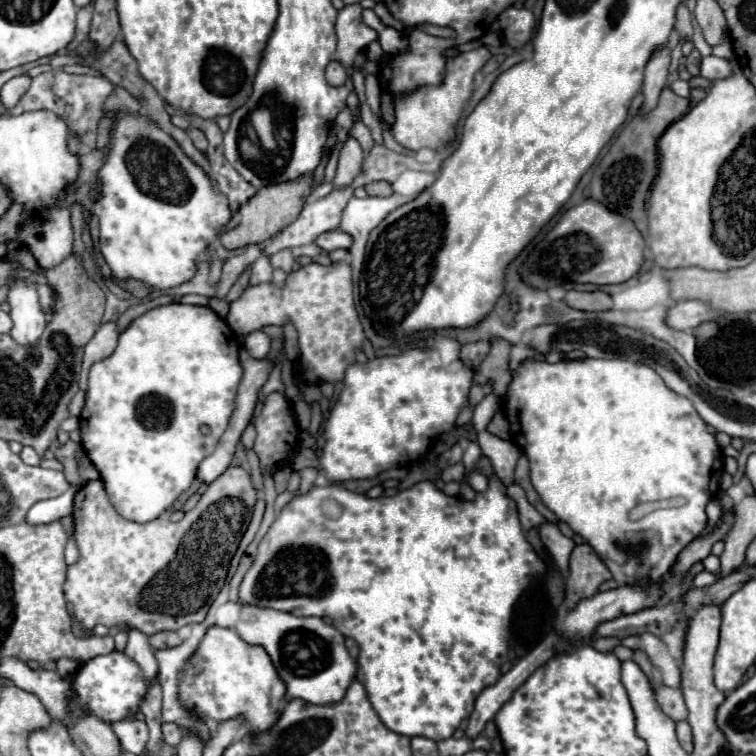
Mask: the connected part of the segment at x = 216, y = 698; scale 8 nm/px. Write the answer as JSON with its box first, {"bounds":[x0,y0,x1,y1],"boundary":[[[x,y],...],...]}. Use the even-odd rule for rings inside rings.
{"bounds":[180,627,286,733],"boundary":[[[210,627],[206,631],[180,677],[180,697],[186,707],[204,719],[214,719],[218,723],[244,715],[246,723],[252,725],[252,733],[266,731],[276,723],[284,691],[286,687],[280,681],[268,653],[258,645],[244,643],[232,629],[222,627]]]}

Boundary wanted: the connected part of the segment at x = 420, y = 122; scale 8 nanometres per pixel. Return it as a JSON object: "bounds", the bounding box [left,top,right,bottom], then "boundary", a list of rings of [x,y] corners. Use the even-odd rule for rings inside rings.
{"bounds":[392,47,490,151],"boundary":[[[486,47],[458,53],[456,57],[446,59],[446,69],[440,85],[422,85],[410,93],[396,95],[396,103],[394,103],[396,123],[392,127],[394,139],[410,151],[418,151],[422,147],[438,149],[446,145],[454,137],[454,129],[460,119],[464,103],[472,95],[474,73],[480,71],[488,59],[490,59],[490,51]]]}

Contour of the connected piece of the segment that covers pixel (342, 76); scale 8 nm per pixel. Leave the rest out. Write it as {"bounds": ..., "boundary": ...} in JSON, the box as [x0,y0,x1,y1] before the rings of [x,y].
{"bounds":[326,61,348,87],"boundary":[[[330,61],[330,63],[328,63],[328,67],[326,67],[326,81],[328,81],[328,85],[340,87],[340,85],[344,85],[346,77],[348,77],[348,75],[346,75],[344,67],[342,67],[338,61]]]}

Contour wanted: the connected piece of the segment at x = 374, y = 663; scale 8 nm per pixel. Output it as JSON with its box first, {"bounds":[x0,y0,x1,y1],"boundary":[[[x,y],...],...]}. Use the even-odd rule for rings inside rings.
{"bounds":[240,477,544,741],"boundary":[[[490,477],[488,491],[478,493],[474,501],[464,501],[458,497],[446,497],[432,481],[420,481],[414,487],[396,493],[394,497],[378,497],[370,499],[366,495],[348,491],[340,485],[326,485],[326,487],[314,487],[306,495],[296,495],[276,517],[268,533],[258,545],[258,555],[244,575],[244,581],[240,583],[240,603],[242,605],[260,605],[270,607],[278,611],[288,611],[294,615],[316,615],[316,617],[330,617],[334,627],[344,635],[352,637],[360,645],[360,675],[362,683],[366,687],[368,699],[372,707],[376,709],[382,723],[392,729],[394,733],[406,735],[406,737],[428,737],[434,741],[442,741],[452,737],[452,733],[460,727],[460,721],[466,719],[472,709],[474,701],[480,693],[472,693],[472,685],[494,685],[500,677],[500,665],[508,661],[508,625],[510,625],[510,611],[524,591],[526,583],[532,581],[534,575],[544,573],[542,559],[534,553],[530,543],[526,541],[518,513],[516,503],[506,497],[506,487],[500,483],[498,477]],[[334,499],[342,507],[340,515],[328,517],[324,511],[324,501]]]}

